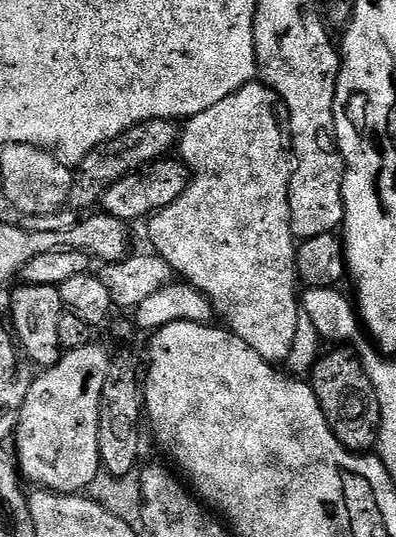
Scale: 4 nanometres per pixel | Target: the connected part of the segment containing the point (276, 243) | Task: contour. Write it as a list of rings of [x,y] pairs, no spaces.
[[[253,80],[226,96],[226,100],[206,108],[206,112],[187,119],[180,131],[178,154],[190,171],[188,187],[174,204],[151,215],[146,225],[151,249],[165,258],[185,283],[209,299],[219,321],[246,340],[258,356],[273,364],[284,364],[294,344],[302,309],[296,292],[298,239],[292,233],[288,203],[294,166],[281,119],[276,119],[276,106],[278,110],[273,90],[263,81]]]

